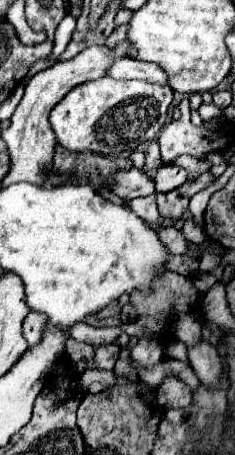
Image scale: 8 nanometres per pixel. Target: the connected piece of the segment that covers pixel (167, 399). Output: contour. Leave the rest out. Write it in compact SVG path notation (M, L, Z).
M168 376L156 391L156 401L165 410L186 409L192 402L190 388L174 376Z

